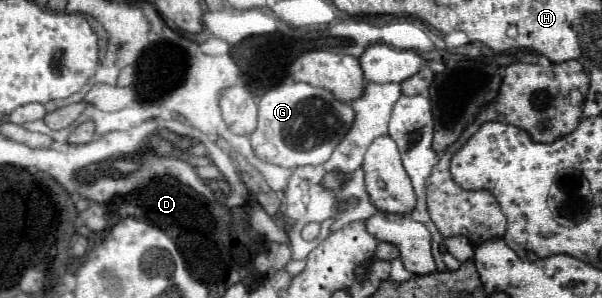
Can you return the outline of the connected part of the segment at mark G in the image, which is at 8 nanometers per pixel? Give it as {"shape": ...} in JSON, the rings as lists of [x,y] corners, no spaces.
{"shape":[[[283,82],[261,98],[259,126],[249,140],[261,160],[283,168],[323,164],[331,158],[335,146],[347,136],[353,120],[355,112],[351,106],[343,100],[337,100],[329,90],[303,82]]]}

